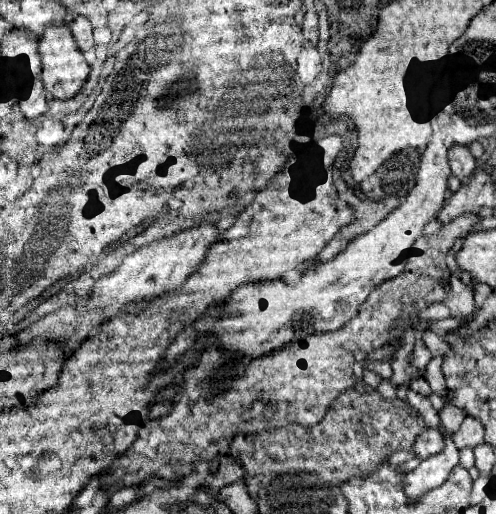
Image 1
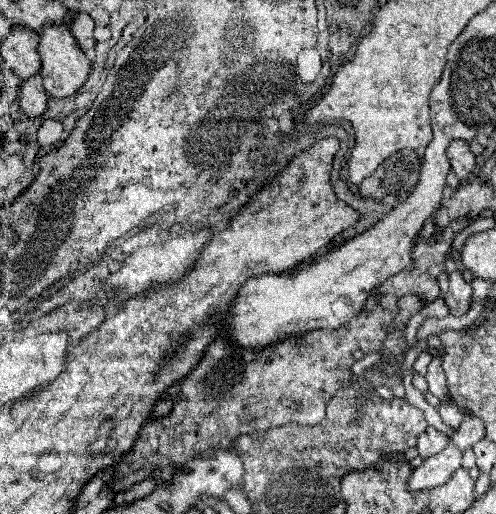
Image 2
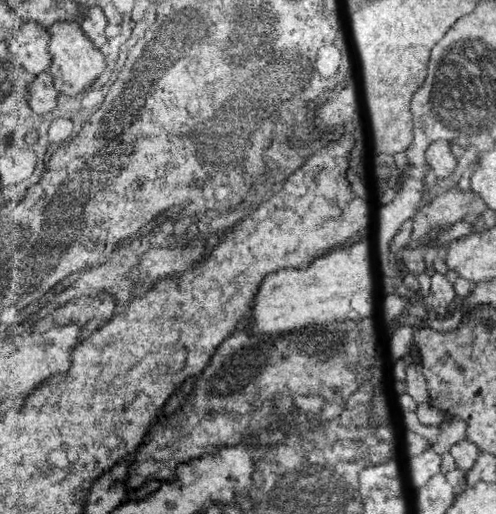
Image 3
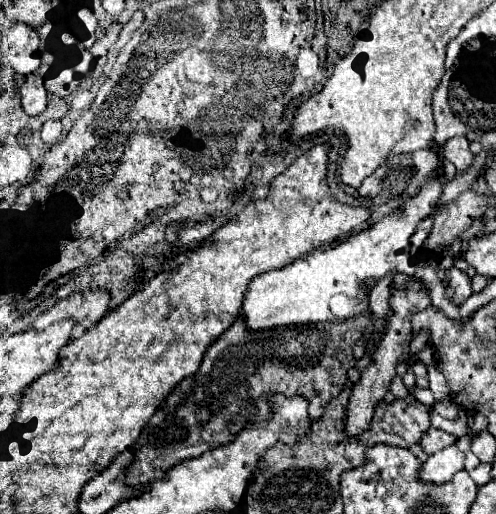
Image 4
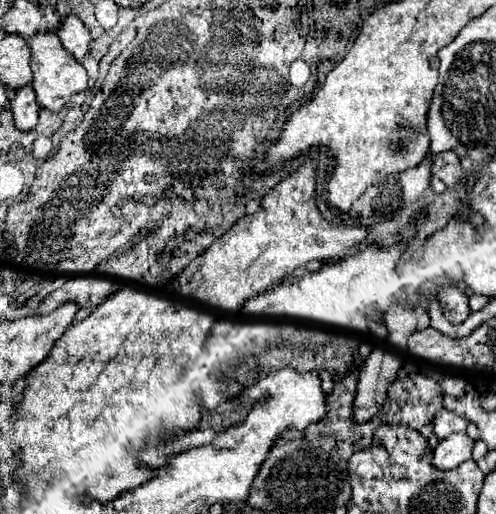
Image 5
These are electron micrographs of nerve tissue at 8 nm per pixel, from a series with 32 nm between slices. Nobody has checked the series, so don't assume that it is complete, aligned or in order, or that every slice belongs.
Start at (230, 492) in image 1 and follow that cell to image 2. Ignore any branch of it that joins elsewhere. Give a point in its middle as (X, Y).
(237, 500)

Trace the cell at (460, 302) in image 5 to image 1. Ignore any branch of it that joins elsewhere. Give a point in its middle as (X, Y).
(460, 302)

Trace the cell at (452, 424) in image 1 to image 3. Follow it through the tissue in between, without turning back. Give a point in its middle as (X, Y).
(429, 416)

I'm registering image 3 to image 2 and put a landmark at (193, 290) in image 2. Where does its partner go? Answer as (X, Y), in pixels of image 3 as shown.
(206, 288)

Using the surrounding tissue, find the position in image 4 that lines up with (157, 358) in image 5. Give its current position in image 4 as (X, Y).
(156, 373)

